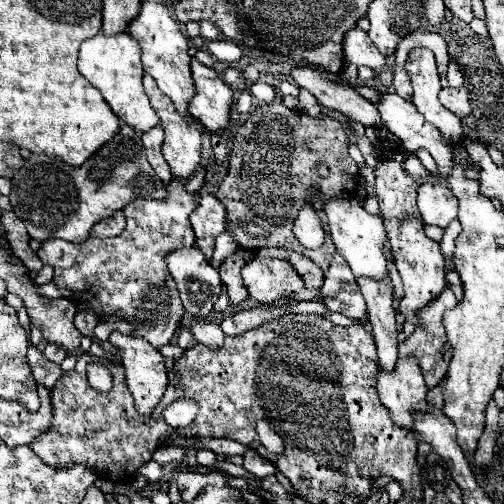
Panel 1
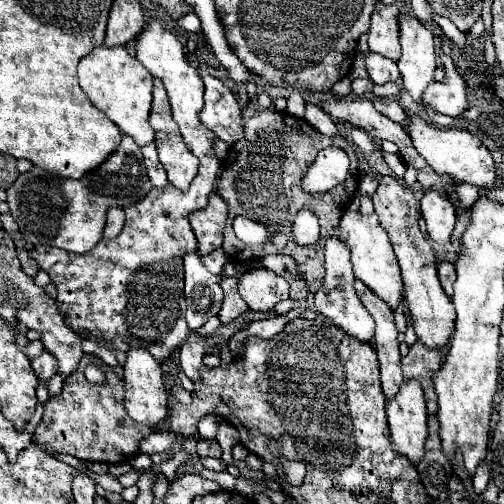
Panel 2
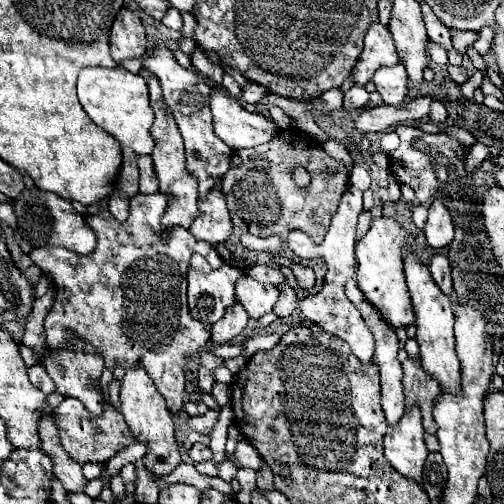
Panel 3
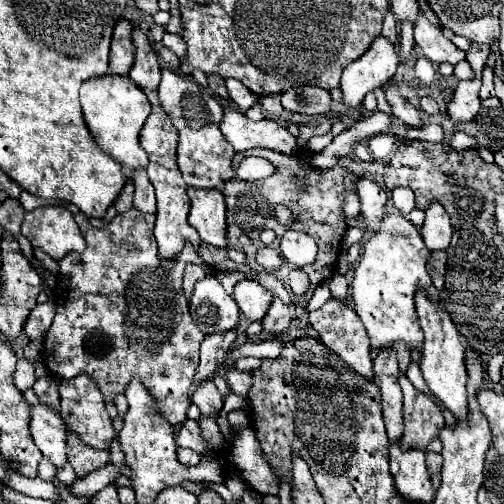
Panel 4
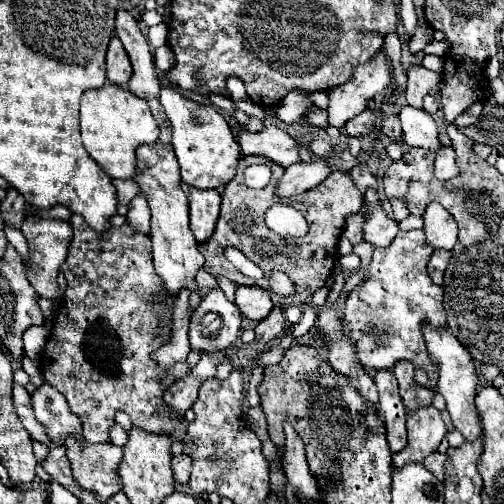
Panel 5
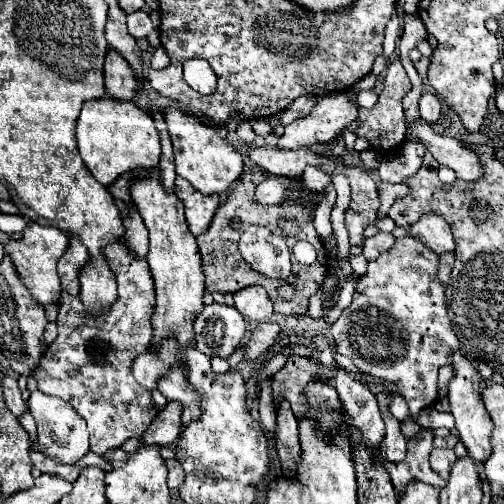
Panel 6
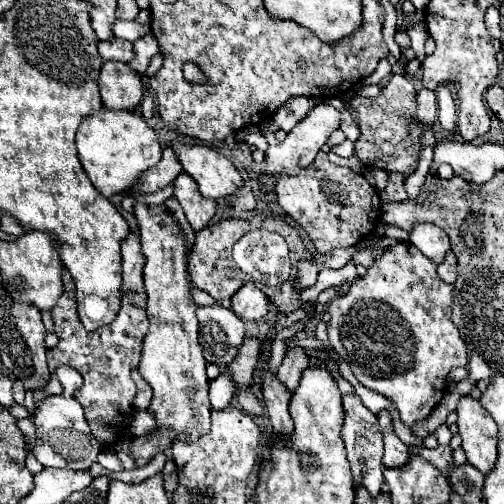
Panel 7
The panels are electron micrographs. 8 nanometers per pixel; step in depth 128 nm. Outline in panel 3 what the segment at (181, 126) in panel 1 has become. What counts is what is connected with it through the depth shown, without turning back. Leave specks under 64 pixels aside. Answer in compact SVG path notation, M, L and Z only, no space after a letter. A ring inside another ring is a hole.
M142 68L139 72L140 75L152 75L146 76L146 82L148 82L148 88L150 88L150 104L152 104L152 110L154 110L154 124L150 128L150 134L156 142L154 150L152 150L152 160L154 160L154 170L156 170L156 176L160 180L160 192L168 192L174 196L174 200L168 204L168 210L162 218L162 226L164 228L172 228L172 226L184 226L184 228L190 228L192 220L196 218L196 212L198 212L198 184L196 184L196 178L192 176L192 172L188 172L186 168L186 160L184 160L184 144L182 144L182 136L180 136L180 130L176 128L176 120L172 116L172 112L168 112L168 106L164 104L162 100L162 92L160 92L160 82L156 80L156 76L149 70Z

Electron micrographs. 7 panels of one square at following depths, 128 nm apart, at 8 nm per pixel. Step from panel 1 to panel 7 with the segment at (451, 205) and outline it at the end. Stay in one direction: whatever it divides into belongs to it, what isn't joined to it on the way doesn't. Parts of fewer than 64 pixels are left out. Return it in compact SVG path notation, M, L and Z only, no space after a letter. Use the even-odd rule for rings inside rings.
M416 224L410 230L410 242L414 246L418 246L418 250L428 256L430 260L434 260L436 264L440 264L446 256L446 252L450 250L450 240L448 234L436 226L436 224Z

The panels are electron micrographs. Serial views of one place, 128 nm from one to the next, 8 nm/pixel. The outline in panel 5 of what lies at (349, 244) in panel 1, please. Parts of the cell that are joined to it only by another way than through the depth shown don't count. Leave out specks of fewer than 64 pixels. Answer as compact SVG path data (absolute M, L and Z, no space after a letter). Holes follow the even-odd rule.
M400 230L390 246L374 248L364 282L348 294L344 308L344 320L350 326L348 336L358 344L358 358L366 370L392 368L396 360L404 358L428 372L430 388L436 386L436 368L426 352L420 324L424 320L432 326L446 324L442 288L434 286L426 272L432 250L424 238L424 230Z

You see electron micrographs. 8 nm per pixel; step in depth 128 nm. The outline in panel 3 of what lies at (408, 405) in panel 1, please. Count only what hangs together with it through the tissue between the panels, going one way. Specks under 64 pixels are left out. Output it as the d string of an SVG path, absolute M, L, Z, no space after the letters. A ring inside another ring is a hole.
M416 404L404 410L398 424L388 426L384 436L386 460L404 476L422 482L422 466L426 462L428 450L424 444L424 426L420 408Z

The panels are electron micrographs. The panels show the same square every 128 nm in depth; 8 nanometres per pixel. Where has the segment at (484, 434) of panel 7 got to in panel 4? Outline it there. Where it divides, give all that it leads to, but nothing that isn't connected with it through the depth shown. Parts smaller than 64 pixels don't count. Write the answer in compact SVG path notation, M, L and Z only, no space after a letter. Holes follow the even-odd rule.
M424 290L416 292L416 310L420 318L420 328L424 332L424 348L420 358L420 370L432 394L440 398L440 402L458 418L464 420L468 416L466 404L466 366L464 366L464 346L460 340L458 328L452 324L448 312L440 306L438 300L430 300Z

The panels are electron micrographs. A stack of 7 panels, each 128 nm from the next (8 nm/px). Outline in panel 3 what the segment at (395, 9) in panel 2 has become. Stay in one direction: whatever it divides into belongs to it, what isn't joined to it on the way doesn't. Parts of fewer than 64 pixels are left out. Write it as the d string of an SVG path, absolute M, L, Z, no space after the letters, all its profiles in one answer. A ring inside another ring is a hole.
M374 22L368 28L362 56L354 68L354 82L368 84L372 80L372 74L376 68L392 66L396 62L398 62L398 54L396 54L396 46L394 46L388 26Z

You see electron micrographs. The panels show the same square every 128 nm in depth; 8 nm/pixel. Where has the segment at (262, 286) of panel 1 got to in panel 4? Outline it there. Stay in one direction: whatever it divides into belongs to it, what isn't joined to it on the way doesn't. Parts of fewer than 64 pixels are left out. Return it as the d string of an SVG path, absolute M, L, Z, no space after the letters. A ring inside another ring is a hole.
M240 280L234 288L234 300L248 320L262 320L272 298L272 292L264 290L256 280Z

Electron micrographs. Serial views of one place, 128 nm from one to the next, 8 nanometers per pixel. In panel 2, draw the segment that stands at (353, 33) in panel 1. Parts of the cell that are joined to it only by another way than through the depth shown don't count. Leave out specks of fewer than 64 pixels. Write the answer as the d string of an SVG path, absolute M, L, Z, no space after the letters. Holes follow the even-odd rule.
M370 50L364 54L364 62L366 62L366 70L368 76L376 82L376 84L384 84L388 80L396 80L398 78L397 64L380 54L372 54Z

